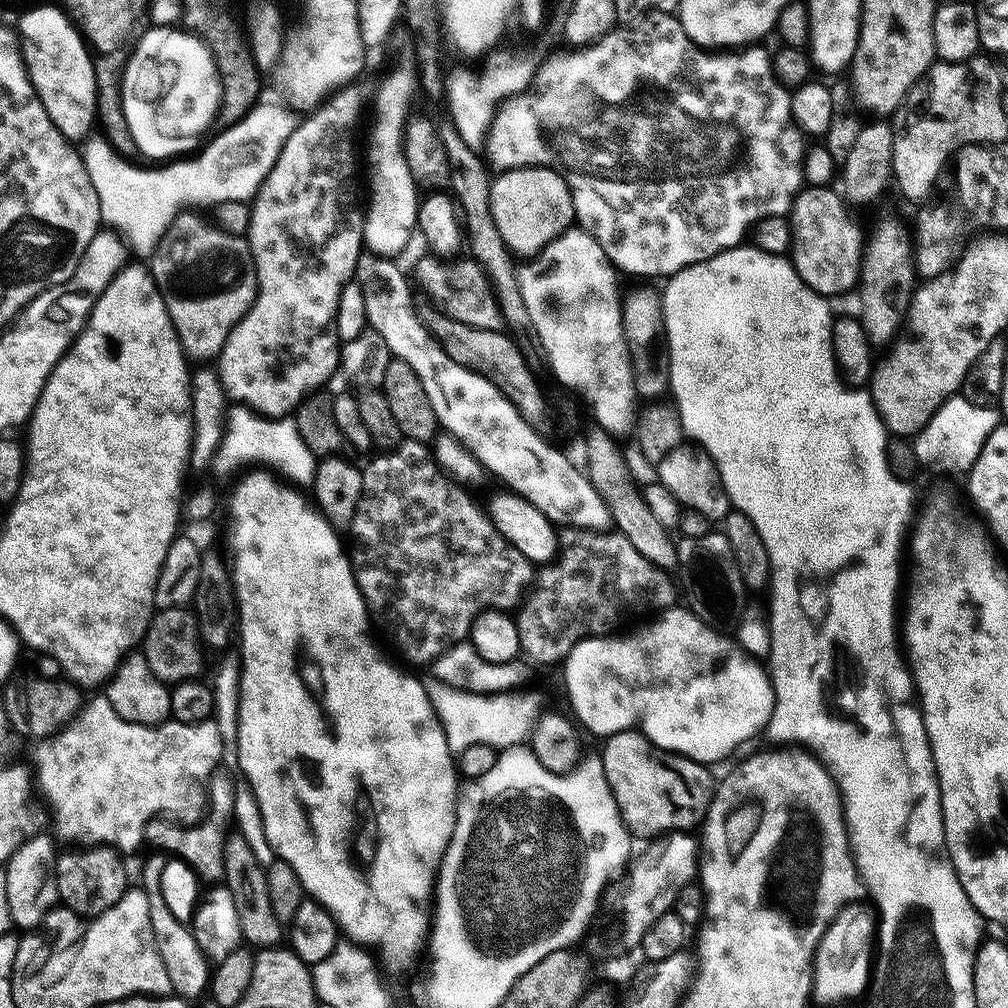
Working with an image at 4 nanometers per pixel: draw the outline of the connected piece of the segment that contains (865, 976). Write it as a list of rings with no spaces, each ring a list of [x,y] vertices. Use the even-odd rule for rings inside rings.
[[[857,902],[844,907],[820,939],[813,956],[812,996],[815,1003],[817,1000],[820,1004],[836,1004],[839,1000],[858,995],[860,991],[861,995],[869,987],[872,970],[870,950],[874,948],[876,928],[871,909],[862,905]]]

